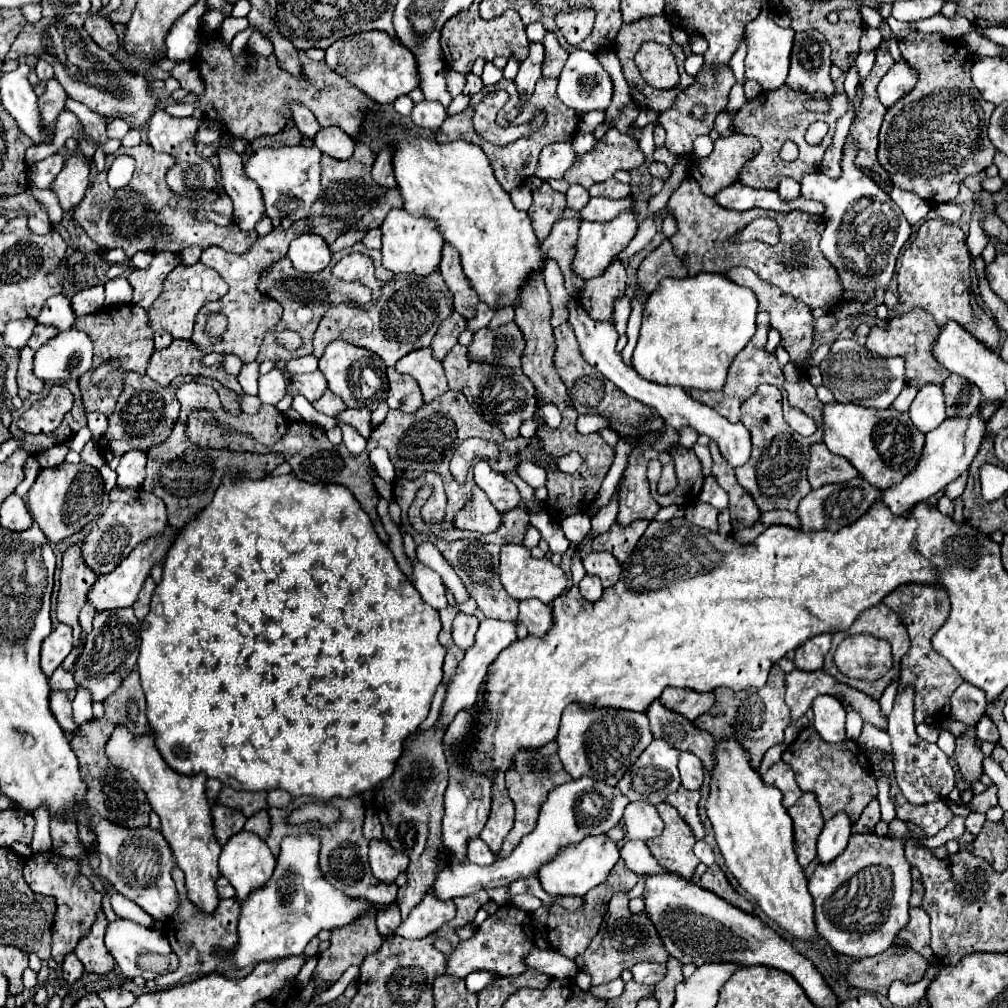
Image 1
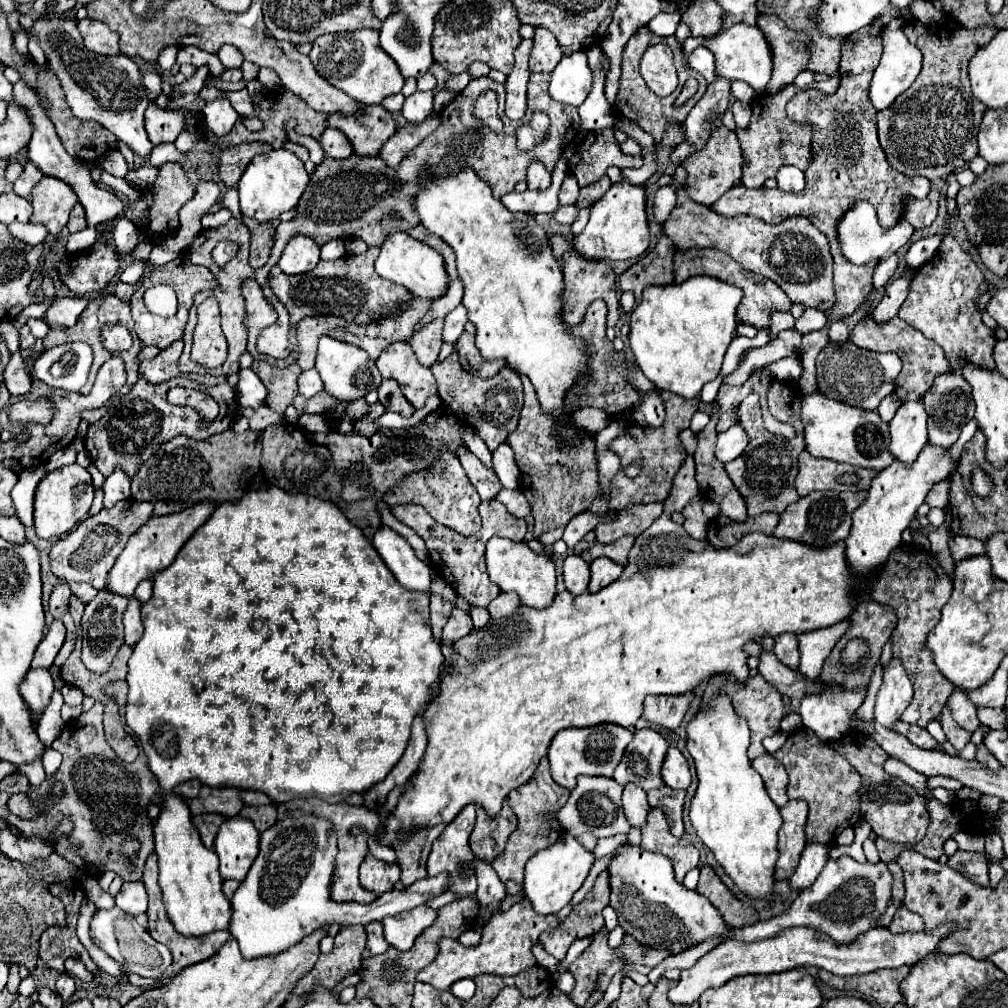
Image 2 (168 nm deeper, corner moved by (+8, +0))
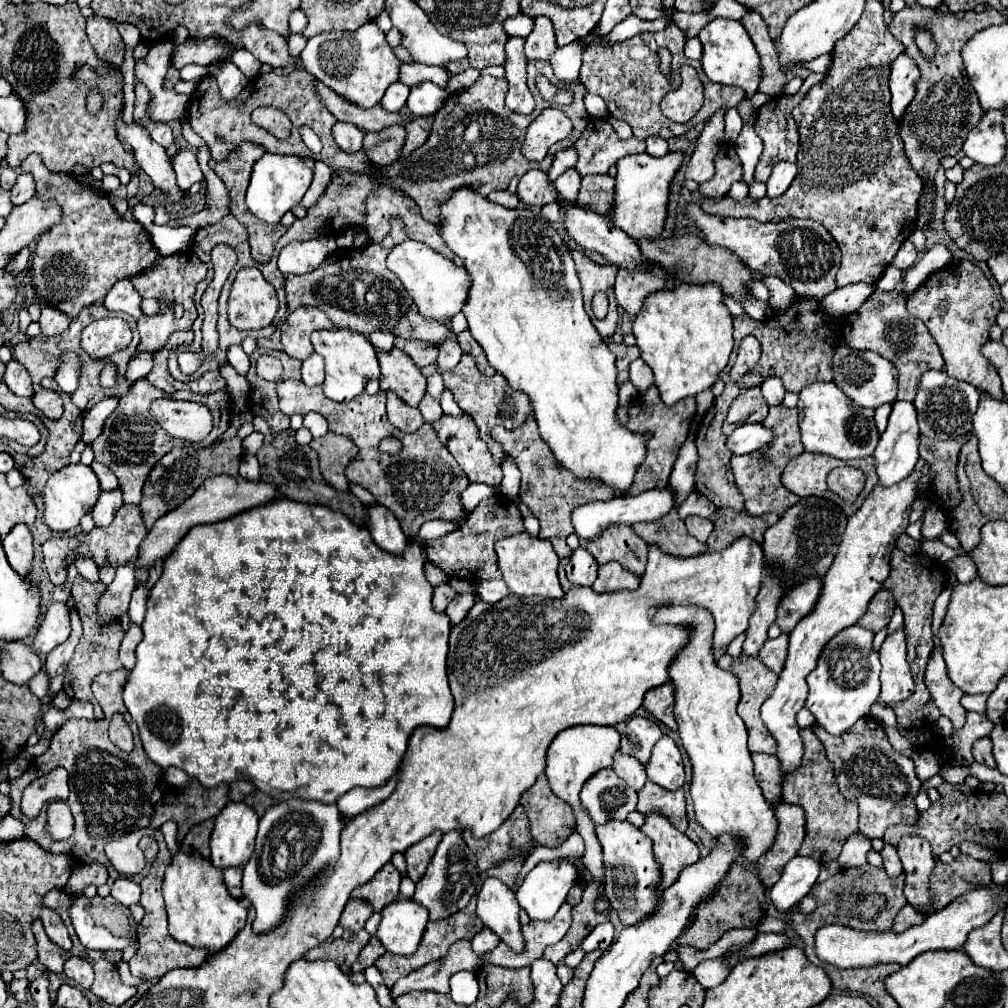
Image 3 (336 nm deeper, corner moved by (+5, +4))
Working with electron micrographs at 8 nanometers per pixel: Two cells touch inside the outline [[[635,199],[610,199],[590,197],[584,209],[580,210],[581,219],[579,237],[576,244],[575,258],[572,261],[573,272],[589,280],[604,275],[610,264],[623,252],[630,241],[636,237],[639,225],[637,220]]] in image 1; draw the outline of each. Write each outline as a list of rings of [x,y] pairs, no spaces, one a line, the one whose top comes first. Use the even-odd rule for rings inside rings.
[[[590,197],[584,209],[580,210],[581,221],[606,222],[621,214],[623,210],[633,209],[635,199],[610,199],[603,197]]]
[[[633,209],[623,210],[621,214],[614,217],[611,221],[581,221],[579,229],[579,237],[576,244],[575,258],[572,261],[573,272],[583,278],[589,280],[600,275],[604,275],[610,264],[615,258],[623,252],[630,241],[636,237],[639,225],[637,220],[638,211]]]

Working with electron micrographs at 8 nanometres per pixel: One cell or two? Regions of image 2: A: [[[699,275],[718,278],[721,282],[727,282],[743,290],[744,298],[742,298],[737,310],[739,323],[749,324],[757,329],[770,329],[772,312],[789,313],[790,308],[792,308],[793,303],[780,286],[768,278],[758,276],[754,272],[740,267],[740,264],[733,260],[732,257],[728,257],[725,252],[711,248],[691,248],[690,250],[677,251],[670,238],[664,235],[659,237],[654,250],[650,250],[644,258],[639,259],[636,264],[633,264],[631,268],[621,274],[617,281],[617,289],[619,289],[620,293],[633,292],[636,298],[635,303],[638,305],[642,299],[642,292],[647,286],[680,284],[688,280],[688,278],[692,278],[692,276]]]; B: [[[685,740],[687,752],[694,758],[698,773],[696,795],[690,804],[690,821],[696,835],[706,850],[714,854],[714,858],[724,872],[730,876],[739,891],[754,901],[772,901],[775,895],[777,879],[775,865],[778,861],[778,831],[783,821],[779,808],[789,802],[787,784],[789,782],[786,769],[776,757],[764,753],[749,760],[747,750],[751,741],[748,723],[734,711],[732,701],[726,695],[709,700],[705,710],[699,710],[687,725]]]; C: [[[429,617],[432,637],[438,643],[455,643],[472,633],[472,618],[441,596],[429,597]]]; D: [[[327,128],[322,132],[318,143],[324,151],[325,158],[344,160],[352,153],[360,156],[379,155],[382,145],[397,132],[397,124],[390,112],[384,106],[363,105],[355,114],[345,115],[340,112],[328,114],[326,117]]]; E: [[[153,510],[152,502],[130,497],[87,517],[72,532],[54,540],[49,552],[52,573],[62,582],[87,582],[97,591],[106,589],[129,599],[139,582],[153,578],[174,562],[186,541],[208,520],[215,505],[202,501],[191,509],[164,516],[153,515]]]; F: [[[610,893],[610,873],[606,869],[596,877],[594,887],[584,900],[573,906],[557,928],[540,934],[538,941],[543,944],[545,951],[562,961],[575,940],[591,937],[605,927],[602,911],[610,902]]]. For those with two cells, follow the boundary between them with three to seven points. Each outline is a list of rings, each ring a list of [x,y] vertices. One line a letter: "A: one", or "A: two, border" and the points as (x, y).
A: two, border (677, 251), (673, 255), (672, 263), (674, 266), (674, 282)
B: two, border (751, 760), (751, 767), (763, 781), (767, 794), (778, 808)
C: two, border (453, 607), (443, 626), (442, 640)
D: two, border (327, 127), (339, 129), (354, 152)
E: two, border (153, 515), (127, 540), (107, 572), (104, 582), (105, 588)
F: one

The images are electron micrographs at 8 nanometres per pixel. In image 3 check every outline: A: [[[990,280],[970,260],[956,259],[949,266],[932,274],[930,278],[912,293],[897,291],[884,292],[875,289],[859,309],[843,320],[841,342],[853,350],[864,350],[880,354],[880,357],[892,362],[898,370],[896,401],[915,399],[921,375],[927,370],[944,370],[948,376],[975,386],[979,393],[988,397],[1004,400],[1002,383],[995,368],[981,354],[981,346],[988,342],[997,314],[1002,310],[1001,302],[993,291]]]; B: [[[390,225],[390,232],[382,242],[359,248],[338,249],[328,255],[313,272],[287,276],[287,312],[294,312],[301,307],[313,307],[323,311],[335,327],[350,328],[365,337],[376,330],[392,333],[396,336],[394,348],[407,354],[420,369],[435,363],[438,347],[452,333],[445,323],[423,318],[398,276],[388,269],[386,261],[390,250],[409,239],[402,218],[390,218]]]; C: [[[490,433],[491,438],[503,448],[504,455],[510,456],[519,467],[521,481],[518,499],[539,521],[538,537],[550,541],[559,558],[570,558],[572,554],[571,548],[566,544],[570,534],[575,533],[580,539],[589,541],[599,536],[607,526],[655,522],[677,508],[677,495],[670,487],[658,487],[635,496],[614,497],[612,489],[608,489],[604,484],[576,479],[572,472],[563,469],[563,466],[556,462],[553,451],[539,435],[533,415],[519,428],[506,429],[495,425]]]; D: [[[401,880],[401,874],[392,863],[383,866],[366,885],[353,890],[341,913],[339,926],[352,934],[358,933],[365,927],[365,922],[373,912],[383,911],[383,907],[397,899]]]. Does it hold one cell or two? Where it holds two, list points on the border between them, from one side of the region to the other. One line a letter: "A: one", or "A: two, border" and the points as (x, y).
A: two, border (911, 294), (906, 300), (905, 307), (923, 322), (939, 350), (944, 369)
B: two, border (396, 337), (413, 338), (438, 346)
C: two, border (614, 497), (608, 500), (590, 501), (579, 505), (570, 516), (574, 532)
D: two, border (351, 898), (366, 901), (374, 911)

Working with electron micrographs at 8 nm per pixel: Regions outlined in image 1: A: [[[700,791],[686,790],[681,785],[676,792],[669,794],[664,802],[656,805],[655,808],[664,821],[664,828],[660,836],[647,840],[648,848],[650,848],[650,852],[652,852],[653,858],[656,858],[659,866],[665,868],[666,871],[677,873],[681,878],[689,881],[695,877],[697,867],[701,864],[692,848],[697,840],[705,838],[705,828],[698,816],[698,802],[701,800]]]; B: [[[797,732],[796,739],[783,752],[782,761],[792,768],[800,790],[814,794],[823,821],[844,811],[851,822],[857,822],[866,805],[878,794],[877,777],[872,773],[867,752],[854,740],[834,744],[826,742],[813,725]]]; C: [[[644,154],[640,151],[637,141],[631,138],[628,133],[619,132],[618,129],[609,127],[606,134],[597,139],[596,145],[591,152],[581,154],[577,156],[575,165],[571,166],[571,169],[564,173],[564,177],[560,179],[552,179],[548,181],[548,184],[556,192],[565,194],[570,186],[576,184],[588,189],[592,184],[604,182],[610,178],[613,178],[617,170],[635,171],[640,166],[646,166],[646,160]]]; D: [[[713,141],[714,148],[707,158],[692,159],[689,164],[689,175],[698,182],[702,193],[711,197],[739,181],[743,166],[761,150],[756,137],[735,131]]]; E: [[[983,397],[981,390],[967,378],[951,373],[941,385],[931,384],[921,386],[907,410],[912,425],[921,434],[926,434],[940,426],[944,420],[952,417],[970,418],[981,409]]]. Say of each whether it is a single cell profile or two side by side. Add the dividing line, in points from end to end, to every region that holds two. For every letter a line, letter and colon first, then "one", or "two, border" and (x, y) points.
A: two, border (665, 801), (676, 810), (678, 816), (688, 826), (696, 840)
B: one
C: one
D: one
E: two, border (941, 385), (945, 415), (947, 417)

